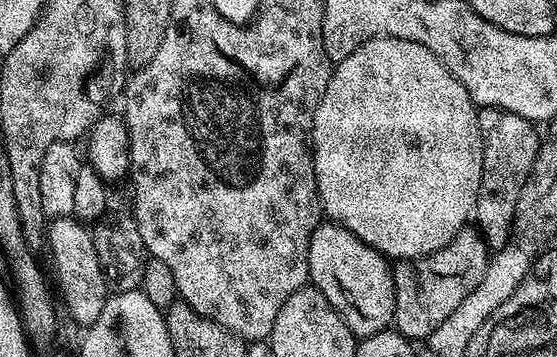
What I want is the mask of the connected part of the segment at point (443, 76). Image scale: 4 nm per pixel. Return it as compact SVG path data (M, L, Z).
M374 36L372 40L365 41L360 48L353 50L353 54L349 54L349 58L345 58L341 63L334 65L329 86L325 90L325 94L321 98L321 102L317 106L314 116L311 117L309 143L313 149L315 158L315 177L317 178L317 186L319 187L319 203L323 205L324 213L334 223L340 224L342 228L347 228L357 238L361 238L361 242L365 242L371 248L377 249L381 255L390 258L392 261L417 260L421 256L427 256L431 252L441 250L461 229L468 227L469 221L472 219L475 211L475 203L481 190L481 174L483 173L483 139L479 133L479 113L477 106L471 101L471 95L467 93L465 86L461 86L461 82L457 82L457 78L453 78L453 74L449 74L446 66L430 50L417 42L409 42L405 38L393 38L392 36Z

